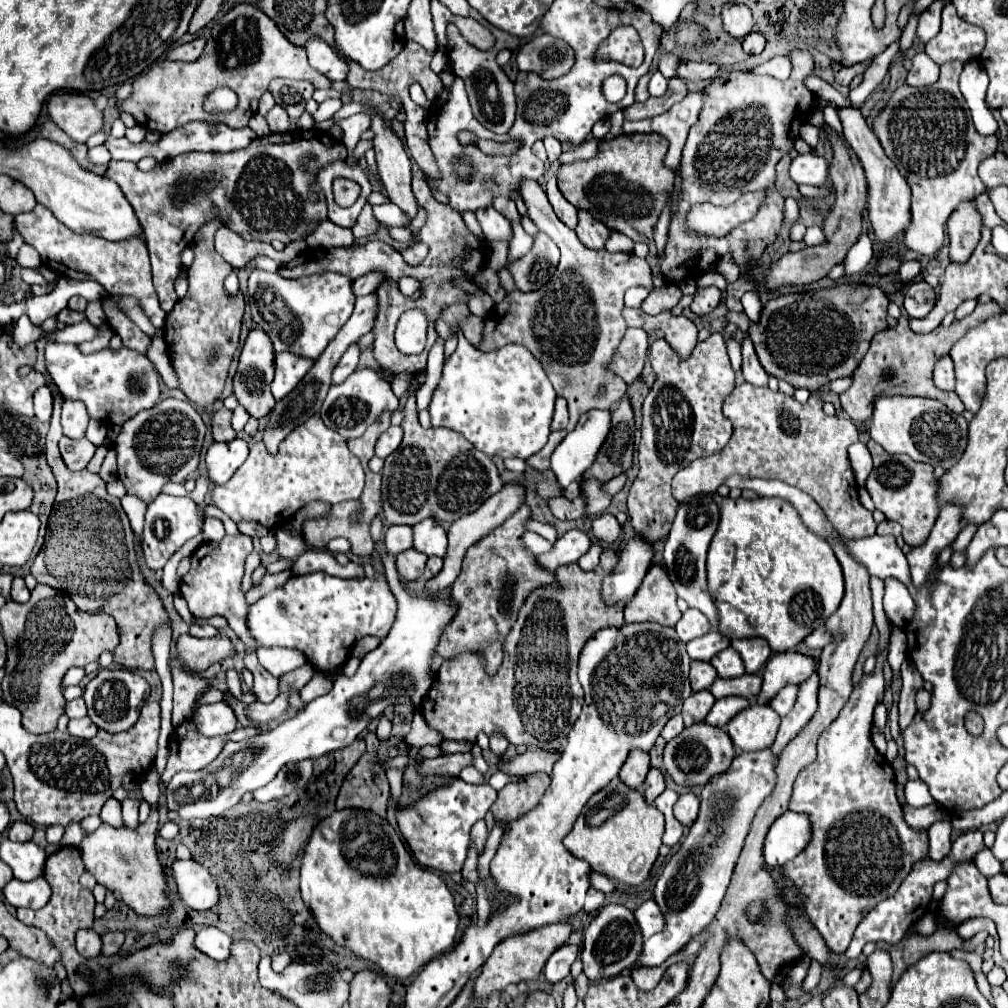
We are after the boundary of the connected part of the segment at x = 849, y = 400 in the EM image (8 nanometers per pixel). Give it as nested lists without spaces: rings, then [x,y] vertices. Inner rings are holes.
[[[995,301],[985,303],[985,305],[977,305],[975,311],[969,317],[965,317],[961,321],[953,321],[951,327],[937,327],[933,331],[933,335],[919,335],[919,333],[911,331],[909,317],[901,315],[897,327],[883,329],[881,333],[877,333],[873,337],[867,355],[863,357],[861,365],[853,373],[851,387],[839,395],[843,411],[853,421],[867,421],[873,413],[873,405],[875,405],[877,397],[881,397],[881,395],[885,395],[885,397],[891,397],[891,395],[921,395],[921,397],[931,397],[931,399],[937,399],[937,401],[945,403],[953,413],[963,413],[965,407],[963,407],[961,399],[957,397],[957,393],[941,391],[939,387],[935,387],[933,367],[941,357],[949,355],[951,347],[971,327],[977,327],[979,323],[983,323],[993,313],[1001,313],[1001,307]]]

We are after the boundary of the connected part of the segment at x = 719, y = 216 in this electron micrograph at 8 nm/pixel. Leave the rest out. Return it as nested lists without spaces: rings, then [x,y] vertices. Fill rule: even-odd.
[[[755,191],[755,193],[745,193],[731,207],[715,207],[711,203],[697,203],[689,209],[689,215],[685,219],[687,229],[695,235],[725,237],[737,225],[755,217],[755,213],[765,203],[765,199],[767,199],[765,191]]]

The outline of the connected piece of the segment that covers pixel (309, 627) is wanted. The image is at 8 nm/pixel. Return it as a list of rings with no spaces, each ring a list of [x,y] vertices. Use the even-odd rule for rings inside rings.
[[[317,571],[317,573],[307,573],[303,577],[291,577],[283,587],[279,587],[277,591],[265,595],[255,605],[251,605],[249,615],[247,615],[247,627],[249,627],[251,637],[257,641],[257,645],[261,645],[261,647],[295,647],[305,653],[307,661],[311,661],[311,665],[315,669],[321,669],[321,673],[329,673],[329,669],[337,669],[337,665],[347,661],[349,649],[355,643],[355,639],[359,639],[363,635],[375,635],[375,637],[383,639],[389,633],[389,629],[393,627],[395,611],[397,611],[397,601],[385,581],[385,575],[377,573],[375,581],[371,581],[367,577],[345,581],[339,577],[331,577],[323,571]],[[277,603],[283,603],[285,611],[279,611]]]

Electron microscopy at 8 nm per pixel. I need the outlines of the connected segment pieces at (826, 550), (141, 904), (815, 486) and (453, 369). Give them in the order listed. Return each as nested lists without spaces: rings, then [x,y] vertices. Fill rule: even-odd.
[[[713,497],[713,501],[719,507],[721,519],[707,555],[707,581],[709,593],[719,609],[719,631],[729,639],[763,637],[773,651],[793,649],[813,629],[825,625],[843,599],[843,573],[831,545],[825,545],[825,541],[809,533],[787,501],[773,497]]]
[[[155,767],[149,769],[149,773],[141,779],[141,795],[147,797],[147,801],[153,805],[153,811],[145,823],[139,825],[139,829],[115,829],[111,825],[101,825],[95,833],[87,835],[79,851],[83,855],[85,869],[97,879],[97,883],[105,885],[109,891],[117,893],[121,901],[131,907],[139,915],[159,915],[169,907],[167,901],[167,885],[163,867],[157,859],[155,849],[155,837],[157,837],[157,805],[159,805],[159,777]]]
[[[743,383],[739,387],[735,387],[735,391],[725,399],[725,417],[731,419],[733,423],[733,435],[729,439],[729,443],[725,445],[725,449],[721,453],[713,453],[709,457],[699,457],[693,463],[689,463],[685,469],[681,469],[675,477],[673,477],[673,495],[685,503],[691,497],[699,495],[699,493],[715,493],[719,489],[719,485],[723,485],[731,475],[741,475],[741,477],[749,477],[749,479],[779,479],[785,481],[793,487],[799,487],[801,491],[805,491],[807,495],[811,495],[821,509],[825,509],[825,515],[831,519],[833,527],[849,539],[861,539],[861,537],[869,537],[875,535],[877,523],[873,521],[871,511],[867,511],[857,497],[857,483],[847,459],[847,447],[851,443],[857,441],[857,427],[853,425],[851,419],[845,417],[837,417],[837,415],[825,415],[823,413],[823,405],[821,399],[817,399],[815,395],[809,397],[809,401],[805,405],[801,405],[799,401],[795,401],[793,397],[781,393],[781,391],[771,391],[769,387],[755,387],[749,383]]]
[[[461,335],[429,403],[431,427],[455,429],[487,455],[527,459],[549,439],[555,397],[541,363],[523,345],[481,353]]]

